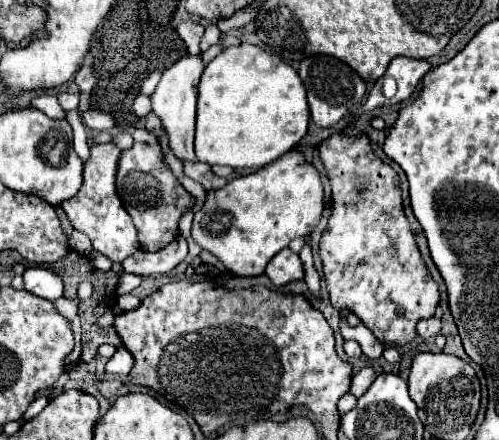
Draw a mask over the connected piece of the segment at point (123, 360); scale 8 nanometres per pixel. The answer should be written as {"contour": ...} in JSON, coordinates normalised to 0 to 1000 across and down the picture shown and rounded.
{"contour":[[[236,789],[232,802],[228,802],[228,811],[212,830],[212,848],[228,848],[228,852],[253,857],[261,848],[265,830],[269,830],[265,807],[257,807],[257,798],[248,789]]]}

